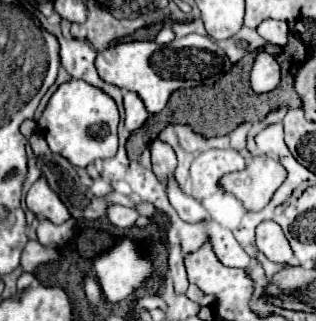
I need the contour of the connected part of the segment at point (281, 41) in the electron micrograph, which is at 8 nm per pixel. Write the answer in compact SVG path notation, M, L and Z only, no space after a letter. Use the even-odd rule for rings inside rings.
M268 19L268 21L264 21L264 23L258 27L258 33L260 33L268 43L274 43L274 45L284 47L284 45L286 45L286 39L288 39L288 25L286 25L284 21Z

